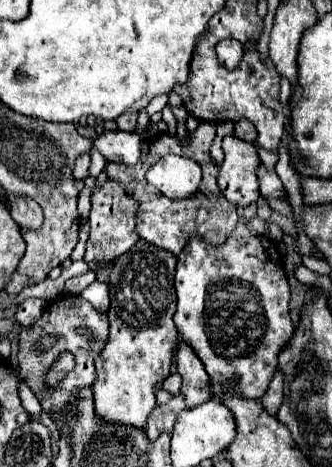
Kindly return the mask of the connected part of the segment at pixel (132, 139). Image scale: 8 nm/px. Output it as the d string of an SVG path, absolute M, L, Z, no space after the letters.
M145 109L140 111L136 131L126 133L126 131L106 131L102 135L94 137L94 147L100 151L106 161L114 163L124 163L124 165L134 165L140 159L140 149L142 149L142 135L146 123L150 118Z

